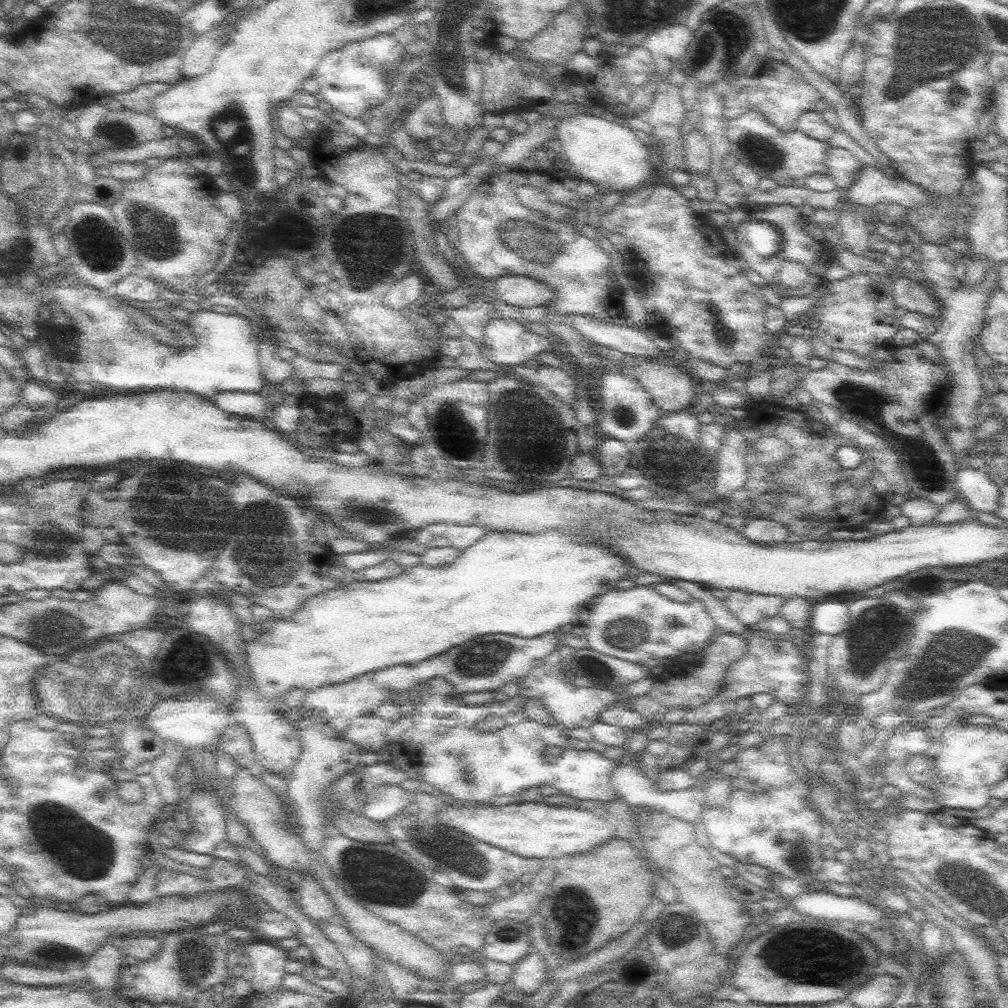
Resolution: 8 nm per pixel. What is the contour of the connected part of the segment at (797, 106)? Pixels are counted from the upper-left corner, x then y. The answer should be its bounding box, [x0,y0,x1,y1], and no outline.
[723,60,823,132]

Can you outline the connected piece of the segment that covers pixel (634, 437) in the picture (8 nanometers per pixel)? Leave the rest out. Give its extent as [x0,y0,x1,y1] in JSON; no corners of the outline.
[597,374,663,448]

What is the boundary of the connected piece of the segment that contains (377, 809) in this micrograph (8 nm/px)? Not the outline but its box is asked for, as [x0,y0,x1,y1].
[363,784,415,821]

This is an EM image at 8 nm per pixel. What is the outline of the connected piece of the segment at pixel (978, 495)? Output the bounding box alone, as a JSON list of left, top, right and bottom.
[956,463,1000,514]

